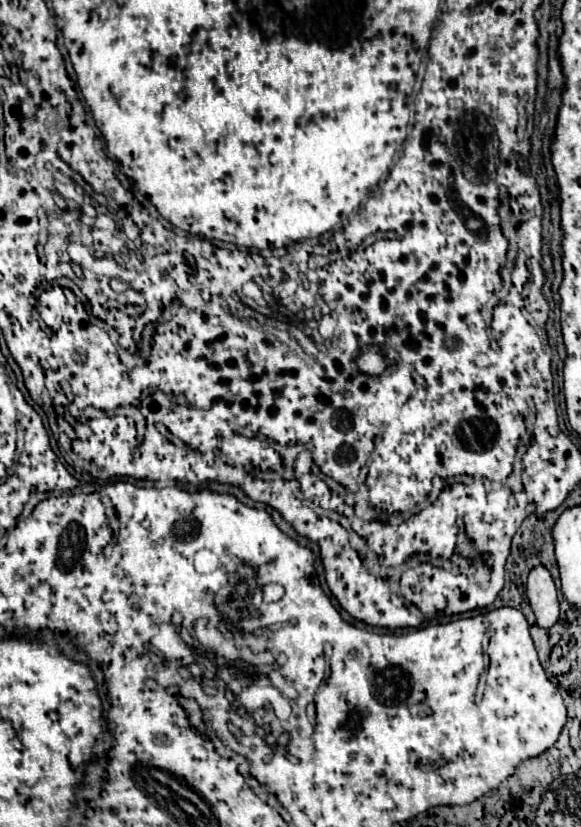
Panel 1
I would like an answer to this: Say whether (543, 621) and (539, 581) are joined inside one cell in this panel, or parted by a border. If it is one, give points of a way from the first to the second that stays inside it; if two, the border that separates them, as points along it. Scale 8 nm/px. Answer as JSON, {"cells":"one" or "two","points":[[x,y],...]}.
{"cells":"one","points":[[545,601]]}

